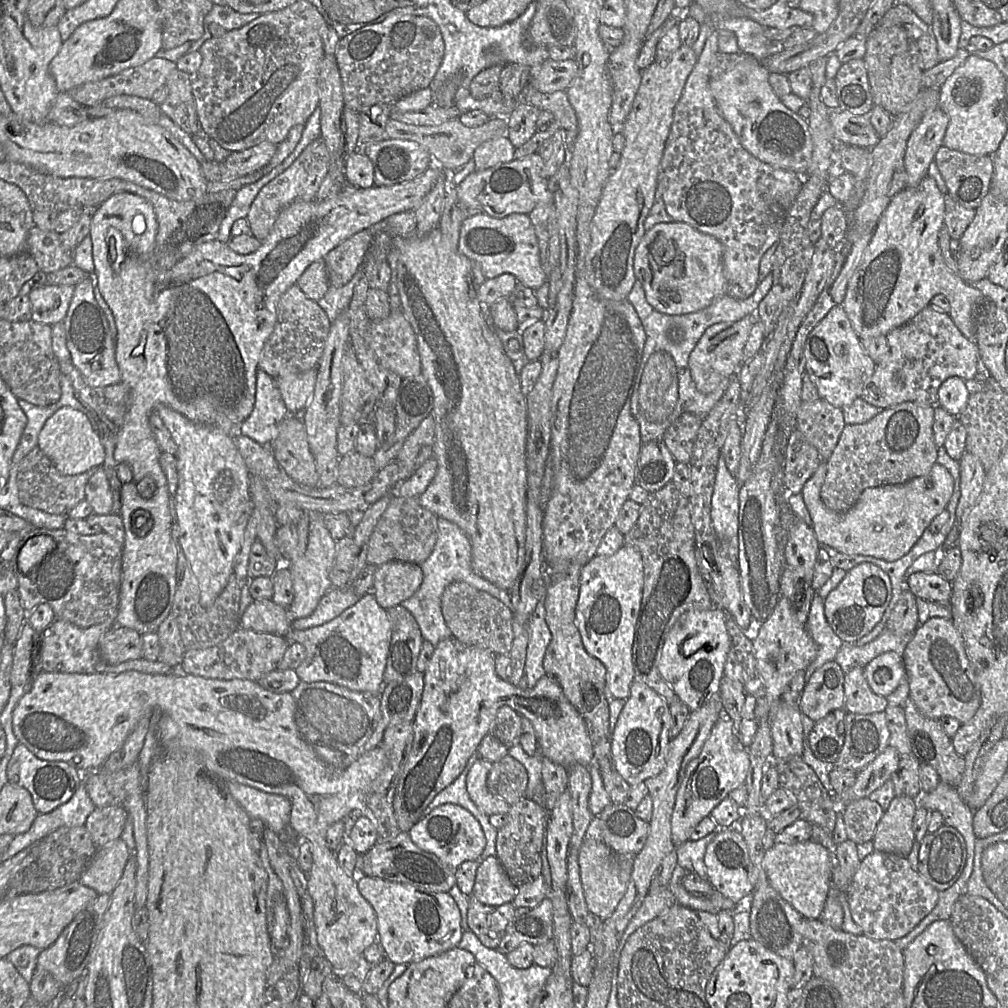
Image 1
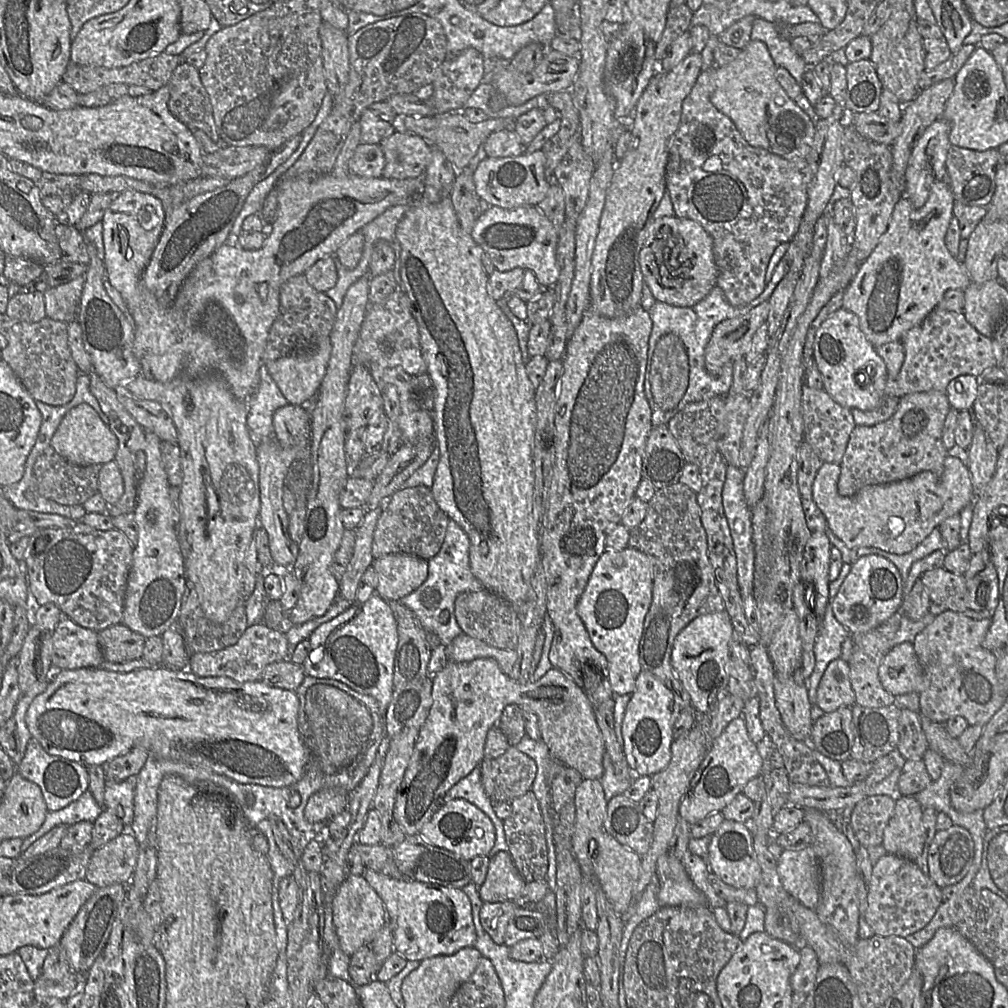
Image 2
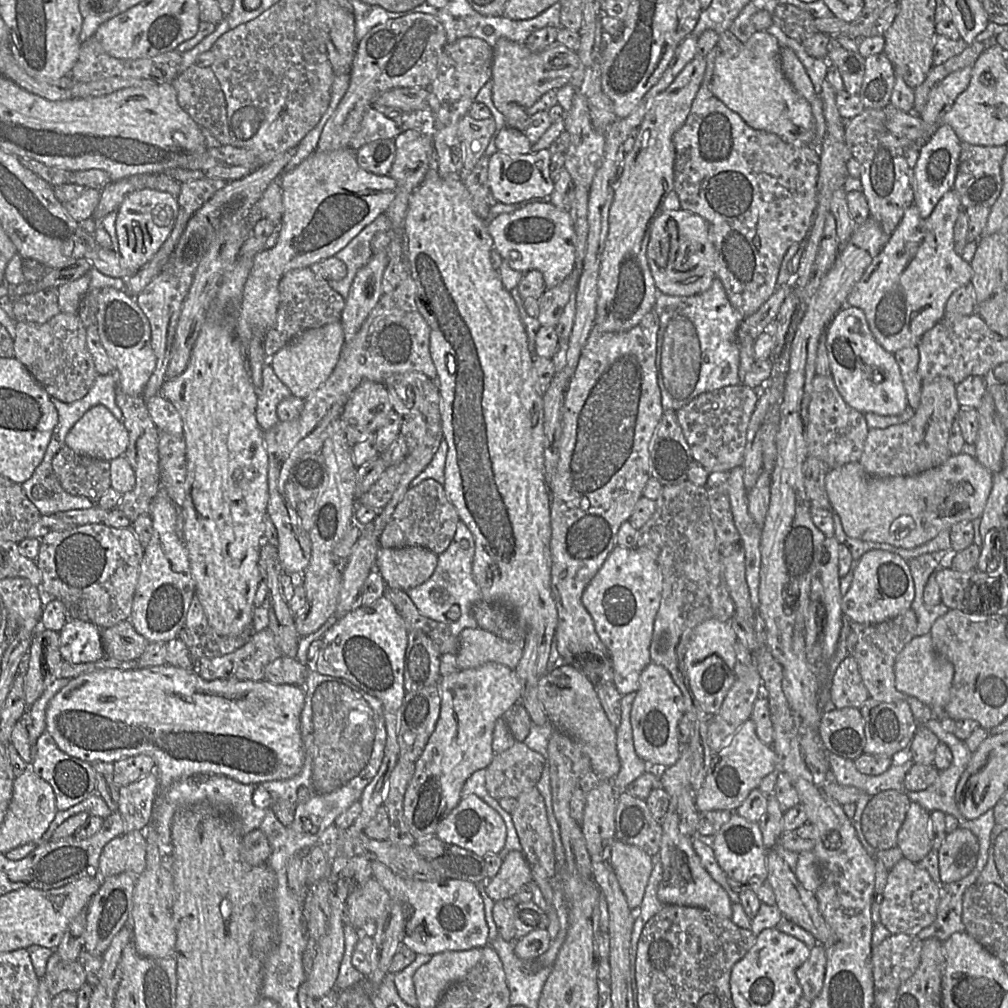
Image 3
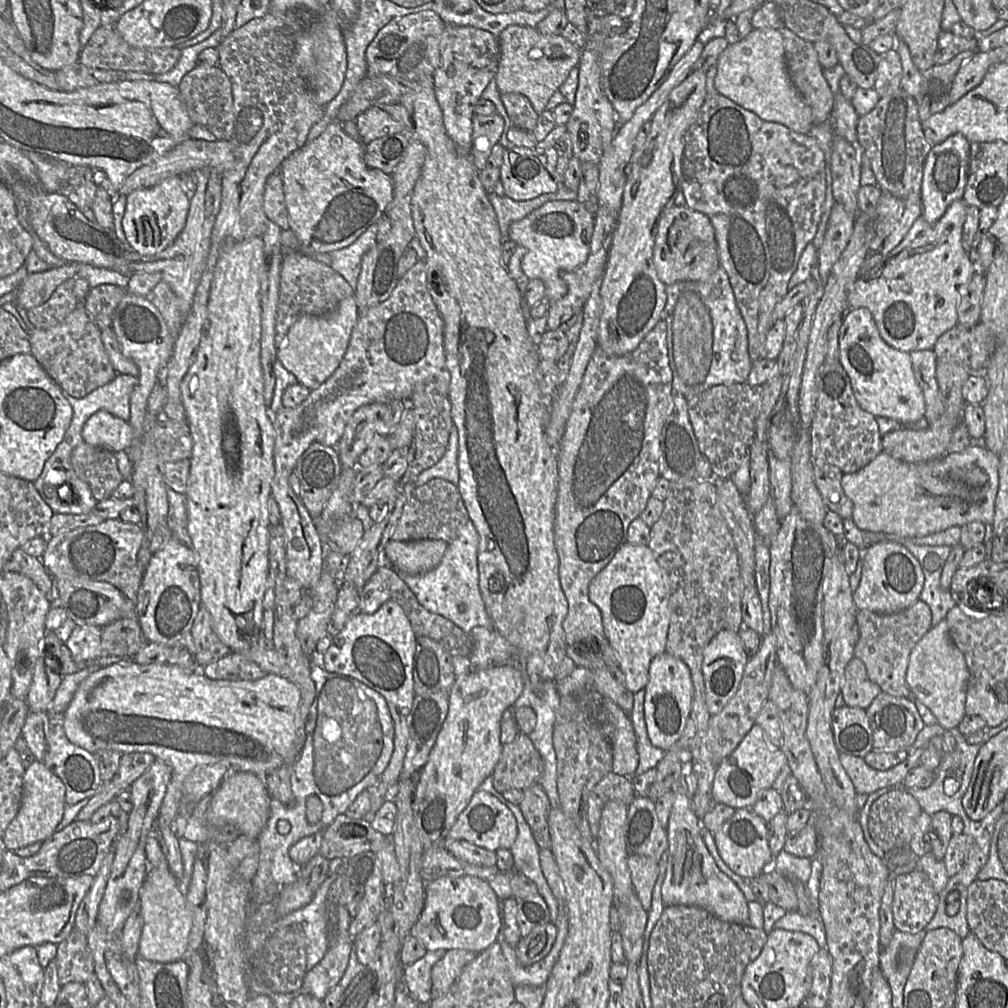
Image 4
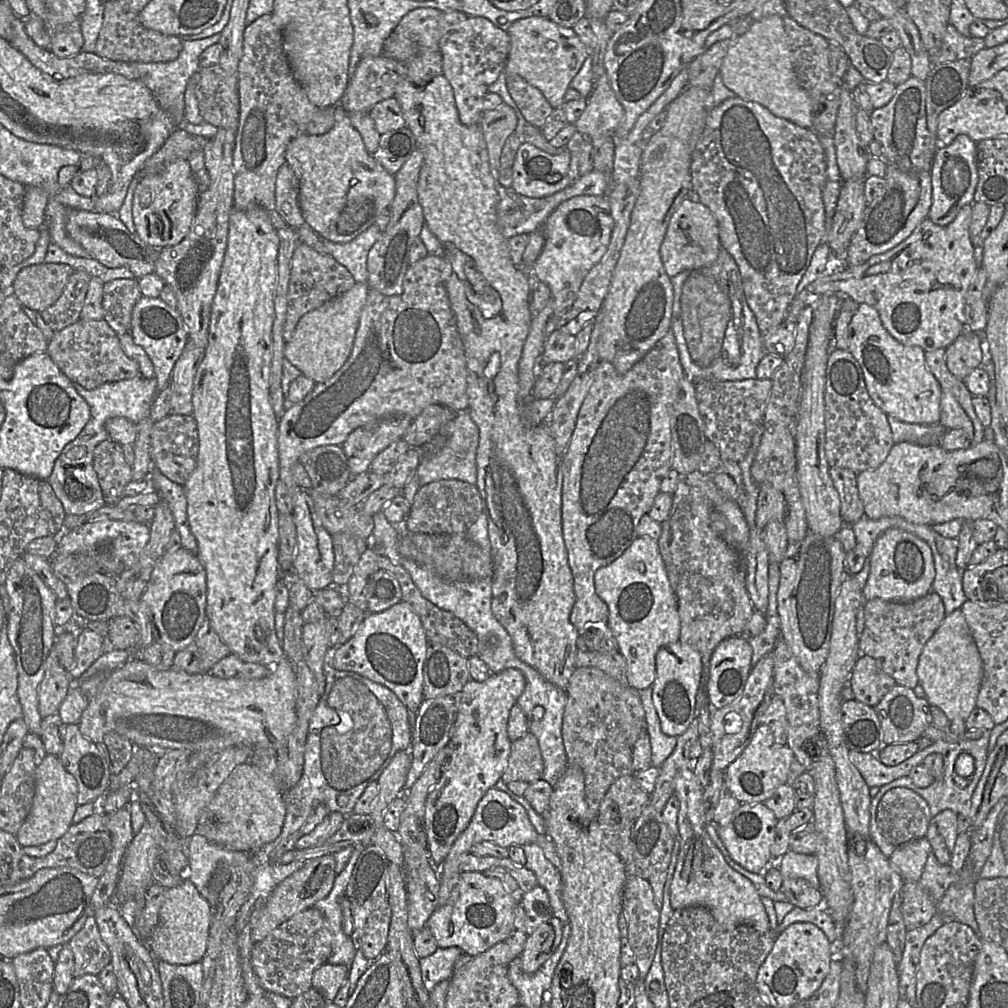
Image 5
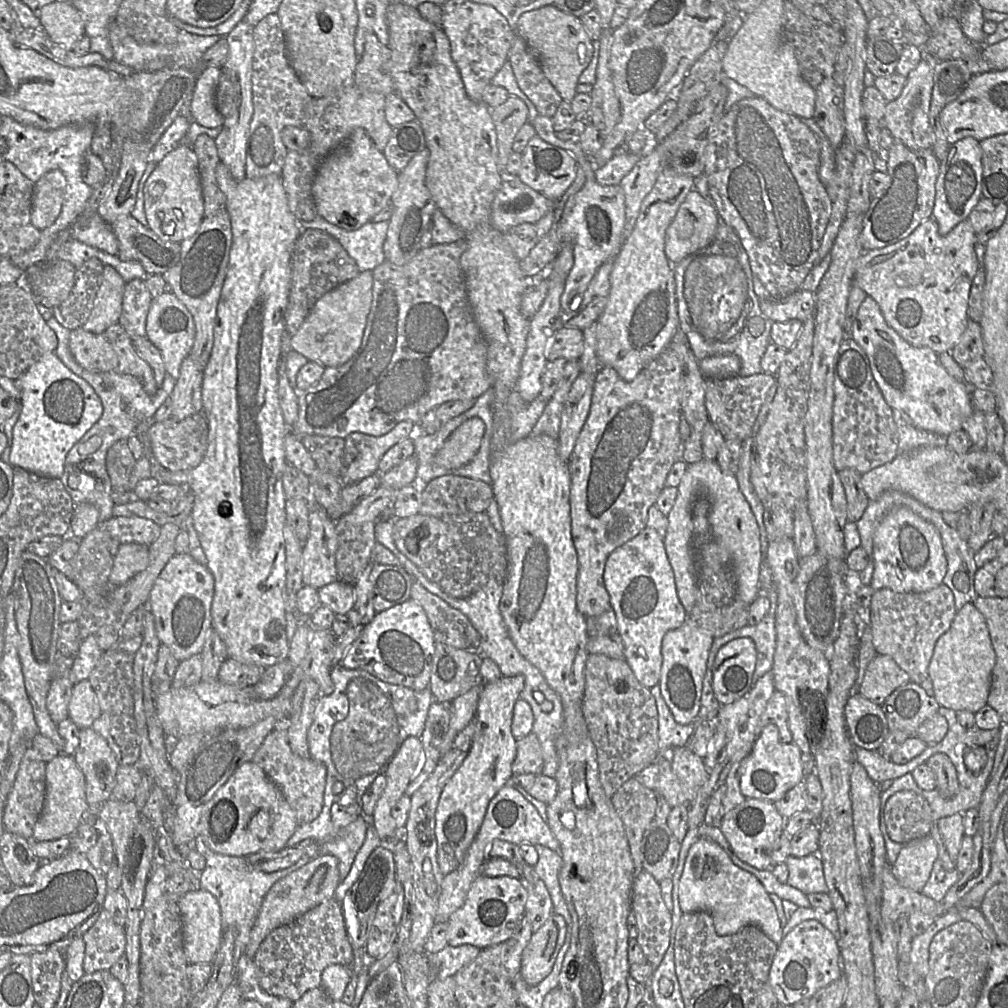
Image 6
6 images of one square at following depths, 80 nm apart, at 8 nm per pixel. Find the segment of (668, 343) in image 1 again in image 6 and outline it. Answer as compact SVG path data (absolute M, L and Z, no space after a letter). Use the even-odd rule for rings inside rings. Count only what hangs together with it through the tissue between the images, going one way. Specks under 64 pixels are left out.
M723 221L718 223L712 243L674 265L679 330L687 336L688 344L701 361L708 356L733 354L741 362L738 376L763 373L761 359L771 343L770 332L774 322L766 317L760 300L753 291L752 272L744 245L734 229Z

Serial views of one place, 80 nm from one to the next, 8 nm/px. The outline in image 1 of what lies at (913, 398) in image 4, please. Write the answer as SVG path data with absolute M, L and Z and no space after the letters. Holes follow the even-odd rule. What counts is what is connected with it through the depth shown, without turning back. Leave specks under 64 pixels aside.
M841 305L834 306L809 334L805 348L806 373L816 385L819 398L837 408L852 405L861 398L877 363L864 351L861 338L854 331Z

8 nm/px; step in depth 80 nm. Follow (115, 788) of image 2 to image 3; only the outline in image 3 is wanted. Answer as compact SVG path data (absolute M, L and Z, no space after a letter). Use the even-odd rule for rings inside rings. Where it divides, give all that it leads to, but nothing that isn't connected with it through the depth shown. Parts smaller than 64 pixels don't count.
M156 770L119 788L117 812L124 821L124 833L145 829L154 818L155 800L160 788Z

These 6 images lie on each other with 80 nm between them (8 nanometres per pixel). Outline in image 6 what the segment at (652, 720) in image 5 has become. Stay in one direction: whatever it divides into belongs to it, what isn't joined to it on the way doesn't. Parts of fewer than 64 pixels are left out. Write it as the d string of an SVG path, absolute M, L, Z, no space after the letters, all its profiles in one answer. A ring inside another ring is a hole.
M659 686L651 687L651 690L657 700L660 753L667 754L674 748L685 746L688 743L695 732L696 723L693 722L688 725L678 724L660 696Z

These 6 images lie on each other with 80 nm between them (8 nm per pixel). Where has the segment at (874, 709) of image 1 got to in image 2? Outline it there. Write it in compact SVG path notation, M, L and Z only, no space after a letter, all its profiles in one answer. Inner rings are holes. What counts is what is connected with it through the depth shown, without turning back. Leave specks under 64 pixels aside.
M900 611L893 614L888 620L875 628L853 637L854 646L849 663L850 682L855 693L855 705L867 708L879 708L890 706L895 702L895 696L887 692L882 686L878 670L884 656L896 645L894 636L899 627L902 613Z

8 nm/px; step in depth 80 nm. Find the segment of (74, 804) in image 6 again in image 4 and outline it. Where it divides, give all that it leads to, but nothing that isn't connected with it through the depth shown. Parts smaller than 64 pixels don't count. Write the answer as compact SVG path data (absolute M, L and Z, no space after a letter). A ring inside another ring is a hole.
M36 760L26 768L20 809L2 836L7 849L15 851L49 839L57 830L66 807L64 784L42 760Z

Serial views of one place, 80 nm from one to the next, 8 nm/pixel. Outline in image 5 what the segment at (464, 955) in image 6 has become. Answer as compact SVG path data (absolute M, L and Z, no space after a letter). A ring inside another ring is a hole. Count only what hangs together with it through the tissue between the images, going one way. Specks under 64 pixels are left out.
M458 947L438 948L433 954L420 959L422 981L430 993L441 981L454 974L454 964L464 953Z

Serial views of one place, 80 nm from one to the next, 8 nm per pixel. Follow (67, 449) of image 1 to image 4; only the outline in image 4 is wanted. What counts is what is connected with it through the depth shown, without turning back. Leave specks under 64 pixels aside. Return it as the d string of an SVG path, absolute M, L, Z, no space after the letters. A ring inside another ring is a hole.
M99 410L89 417L82 428L84 441L114 453L128 450L131 446L134 429L132 425L108 411Z

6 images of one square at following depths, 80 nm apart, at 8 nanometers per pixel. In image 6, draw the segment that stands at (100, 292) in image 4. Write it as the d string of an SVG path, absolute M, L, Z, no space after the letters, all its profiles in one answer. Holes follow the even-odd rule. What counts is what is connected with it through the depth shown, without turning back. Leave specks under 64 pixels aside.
M137 278L127 281L118 324L130 338L145 337L146 320L152 299L144 281Z

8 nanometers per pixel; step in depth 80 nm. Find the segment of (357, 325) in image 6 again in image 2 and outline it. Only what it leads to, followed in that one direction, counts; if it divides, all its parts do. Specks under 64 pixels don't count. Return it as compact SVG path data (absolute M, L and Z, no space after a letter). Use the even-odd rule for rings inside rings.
M328 336L316 348L267 363L268 370L289 404L306 405L316 396L331 355Z

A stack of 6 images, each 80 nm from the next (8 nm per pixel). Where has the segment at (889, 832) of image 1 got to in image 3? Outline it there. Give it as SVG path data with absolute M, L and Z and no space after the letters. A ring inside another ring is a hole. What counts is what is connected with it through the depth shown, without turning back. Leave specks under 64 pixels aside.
M911 802L897 836L896 847L902 851L905 859L917 863L932 850L928 822L929 812Z

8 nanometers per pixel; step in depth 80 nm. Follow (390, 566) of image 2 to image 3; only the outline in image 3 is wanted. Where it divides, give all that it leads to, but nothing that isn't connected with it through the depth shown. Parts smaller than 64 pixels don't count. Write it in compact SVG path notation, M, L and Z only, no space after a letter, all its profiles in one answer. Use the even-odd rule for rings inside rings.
M423 547L379 548L374 568L383 577L387 587L408 591L424 583L433 574L438 554Z

